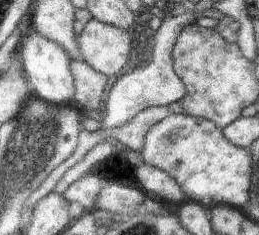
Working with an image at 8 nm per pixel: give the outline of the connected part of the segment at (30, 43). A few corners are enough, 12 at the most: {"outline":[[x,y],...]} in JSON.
{"outline":[[31,28],[19,55],[36,94],[78,107],[73,58]]}

